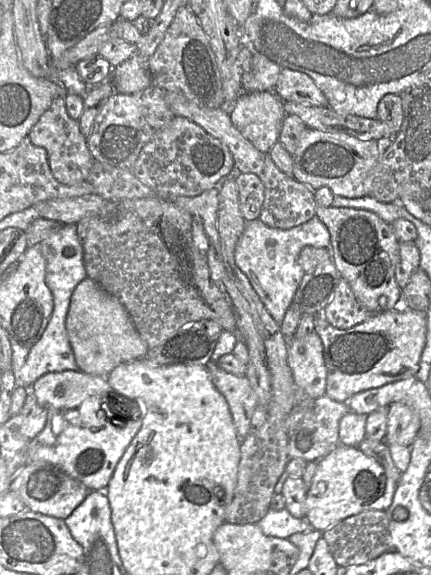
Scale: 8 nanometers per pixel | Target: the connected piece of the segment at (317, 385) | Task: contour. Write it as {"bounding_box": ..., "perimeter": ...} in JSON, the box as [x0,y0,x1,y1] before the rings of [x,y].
{"bounding_box":[287,331,327,399],"perimeter":[[[313,331],[302,338],[289,339],[287,356],[295,384],[314,399],[324,395],[327,369],[319,335]]]}

